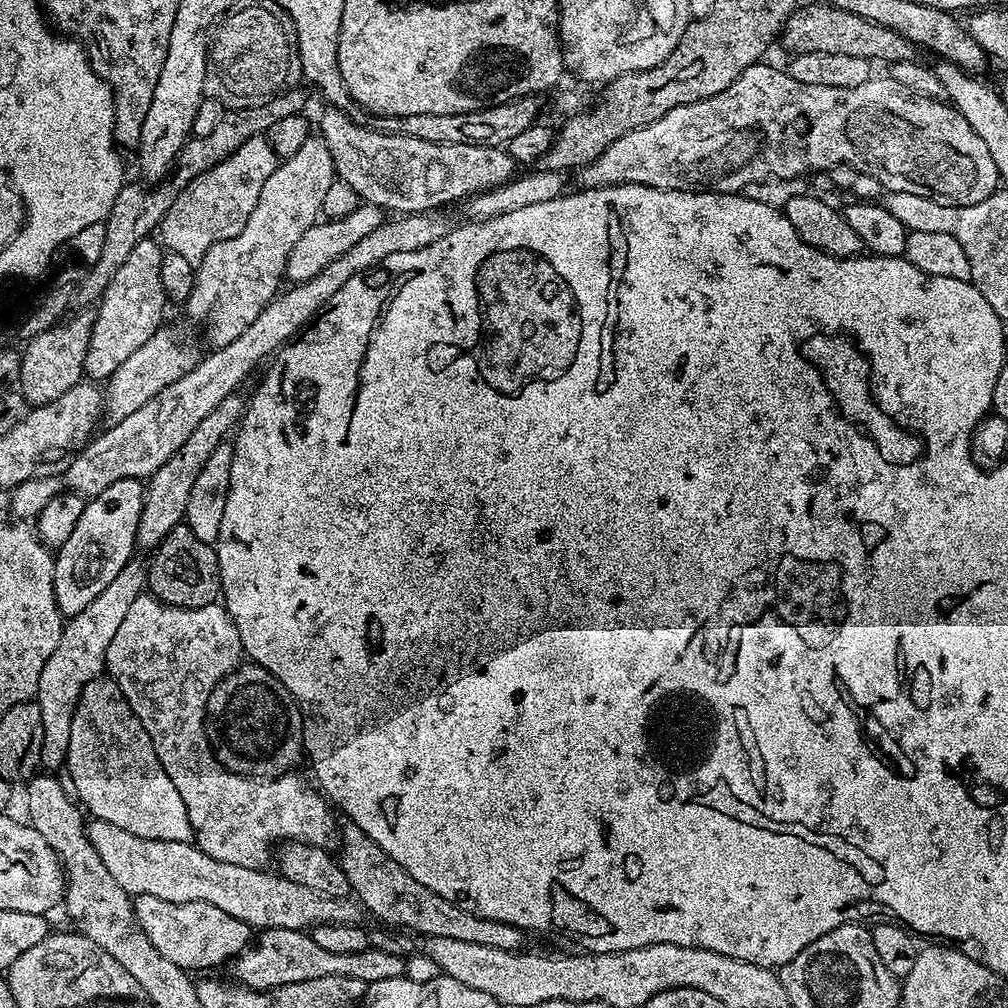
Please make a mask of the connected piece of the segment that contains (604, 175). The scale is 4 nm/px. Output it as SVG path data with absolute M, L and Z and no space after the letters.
M761 62L742 70L742 74L722 94L714 94L714 98L702 98L698 102L690 102L686 106L674 106L670 114L662 114L658 122L650 122L638 130L630 130L618 138L618 142L610 142L594 162L585 164L579 169L578 182L580 188L605 188L615 184L641 184L642 186L654 186L662 190L682 190L683 192L739 192L743 193L751 184L764 184L767 180L792 180L795 176L804 176L807 172L811 174L824 174L827 168L836 168L839 164L845 164L852 168L853 173L869 175L871 178L878 178L882 186L888 192L901 192L902 194L918 194L918 198L930 198L934 202L942 202L942 206L974 206L974 202L982 202L987 196L993 195L997 191L1000 176L996 173L994 158L990 158L990 150L986 150L986 142L978 138L962 118L958 109L952 107L951 103L943 99L932 99L922 97L912 93L906 86L899 85L898 82L889 78L873 78L862 82L862 86L853 88L839 88L838 86L806 86L806 82L798 82L790 78L790 74L783 67L771 68L768 62Z

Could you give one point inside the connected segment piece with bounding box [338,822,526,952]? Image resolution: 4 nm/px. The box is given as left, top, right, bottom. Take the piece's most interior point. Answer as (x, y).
(396, 898)

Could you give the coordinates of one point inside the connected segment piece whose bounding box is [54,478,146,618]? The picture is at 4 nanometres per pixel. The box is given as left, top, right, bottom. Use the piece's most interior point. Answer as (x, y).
(105, 539)

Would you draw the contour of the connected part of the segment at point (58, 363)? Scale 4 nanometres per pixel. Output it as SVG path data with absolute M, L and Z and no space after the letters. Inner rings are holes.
M80 310L75 314L61 320L50 330L31 337L25 343L28 345L23 346L18 391L24 395L29 406L54 402L54 398L62 398L66 390L85 379L86 346L90 346L90 334L96 317L88 310Z

